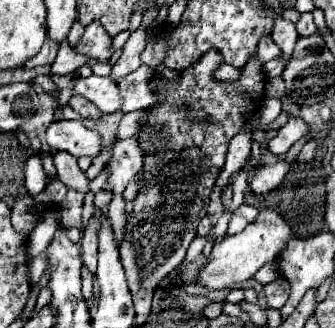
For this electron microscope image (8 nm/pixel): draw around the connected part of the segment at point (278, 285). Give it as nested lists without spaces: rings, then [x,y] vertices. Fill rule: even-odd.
[[[282,276],[264,286],[264,296],[266,296],[270,308],[280,310],[280,308],[286,304],[288,294],[290,294],[290,286],[288,286],[286,278],[282,278]]]

